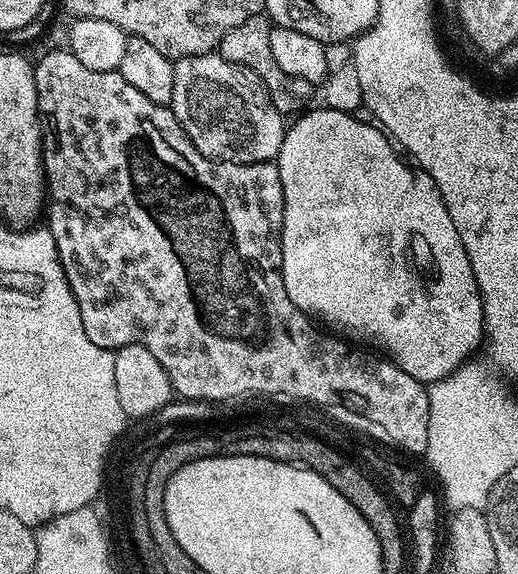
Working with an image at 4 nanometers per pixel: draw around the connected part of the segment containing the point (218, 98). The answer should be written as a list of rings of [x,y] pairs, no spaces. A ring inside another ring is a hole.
[[[217,52],[205,53],[199,57],[185,57],[174,62],[174,90],[170,105],[180,127],[188,135],[190,142],[209,157],[211,161],[231,161],[241,165],[251,165],[257,161],[274,161],[278,156],[288,128],[283,114],[276,111],[270,102],[270,92],[251,69],[228,63]]]

